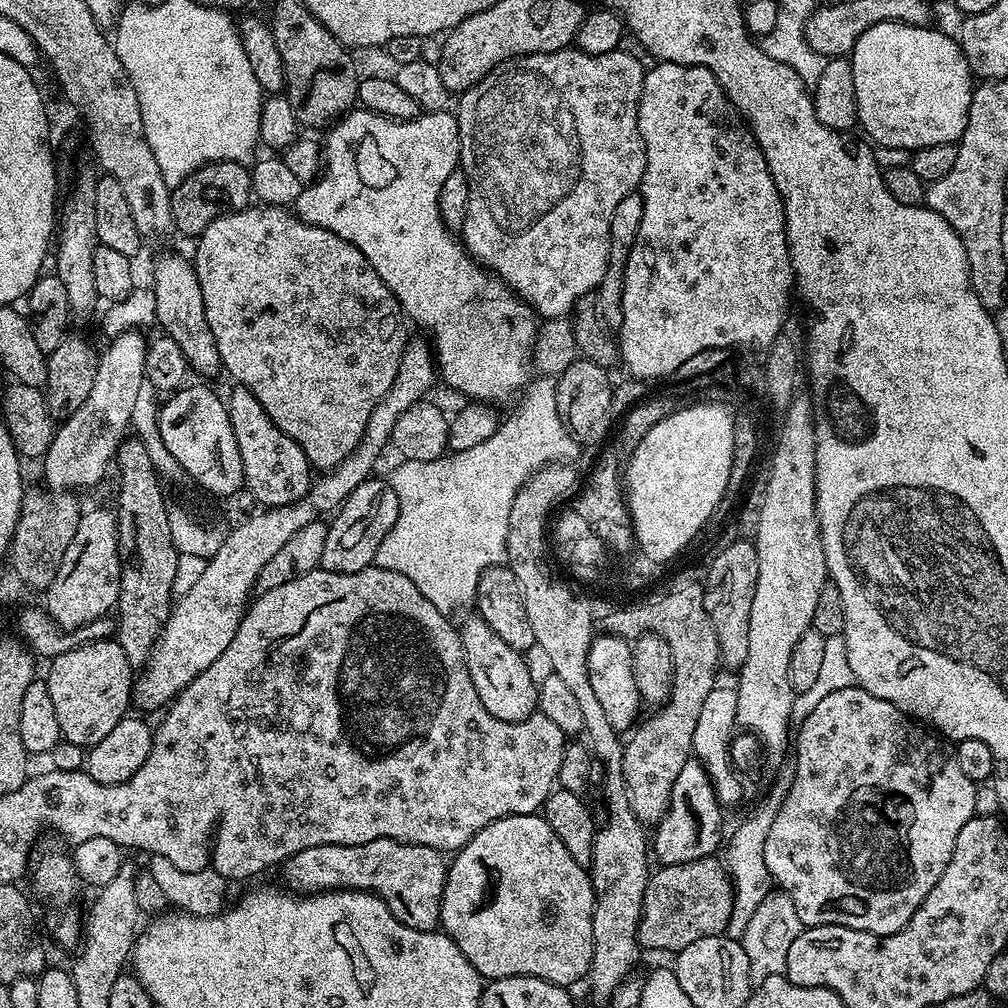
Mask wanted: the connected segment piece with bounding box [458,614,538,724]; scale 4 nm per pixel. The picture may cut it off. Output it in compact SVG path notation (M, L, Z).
M468 614L464 625L459 625L460 641L464 651L464 661L468 667L470 680L474 682L474 690L478 690L478 698L482 698L482 706L490 710L494 718L502 722L514 722L528 719L533 712L537 711L536 689L537 677L532 677L528 669L525 657L518 650L506 646L490 626L486 626L484 619L479 614Z

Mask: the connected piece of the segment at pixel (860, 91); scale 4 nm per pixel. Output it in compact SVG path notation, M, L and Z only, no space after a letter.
M882 22L878 26L870 26L870 30L866 30L866 34L862 34L862 38L858 38L858 42L853 46L850 53L850 59L852 69L854 70L854 94L858 102L858 114L856 118L859 127L861 129L864 127L865 134L863 133L863 135L873 145L915 150L922 146L956 144L959 141L960 136L966 130L966 122L968 121L968 111L970 110L970 102L972 101L972 93L974 91L974 83L972 84L974 73L968 66L968 60L964 57L964 51L953 37L951 40L946 33L939 32L936 26L919 28L918 26L906 26L905 24L895 24L894 22Z

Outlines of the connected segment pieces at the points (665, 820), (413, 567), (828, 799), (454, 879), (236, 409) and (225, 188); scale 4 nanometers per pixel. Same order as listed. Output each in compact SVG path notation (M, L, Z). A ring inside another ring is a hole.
M695 758L688 759L686 766L682 766L678 779L674 781L674 790L670 792L670 806L654 828L655 859L657 856L661 865L685 864L713 855L717 851L715 848L718 846L720 848L722 844L722 838L720 842L720 811L722 811L722 805L716 798L716 789L712 787L704 765Z
M551 376L533 379L519 404L516 413L505 424L503 421L486 442L478 442L478 446L470 446L470 450L445 454L430 462L404 460L390 475L400 509L390 534L386 534L382 546L378 546L375 567L394 570L410 578L410 582L414 582L414 586L418 586L418 590L422 590L444 616L451 617L459 608L471 609L485 568L507 561L506 530L510 522L510 506L514 506L514 498L521 486L545 464L575 461L578 440L558 414L556 380Z
M853 686L846 690L834 690L814 706L814 711L798 725L794 732L794 786L790 786L790 794L786 794L786 802L782 802L782 810L774 818L774 824L766 839L765 860L773 881L779 891L784 892L794 902L794 910L798 910L801 925L837 924L863 932L873 932L876 936L889 936L906 926L918 910L918 906L930 890L942 878L946 866L956 849L958 834L962 826L977 815L975 796L977 785L958 767L955 747L947 739L941 738L935 731L921 726L911 715L898 706L886 702L882 698L874 698L866 689Z
M543 815L503 816L494 823L487 824L482 830L478 830L478 834L474 834L474 838L470 838L470 842L466 842L466 846L451 857L448 864L448 880L444 884L444 893L440 903L439 927L445 936L449 936L456 943L458 950L466 954L470 966L474 966L474 970L478 970L478 974L485 981L501 980L507 976L533 976L551 984L572 986L575 980L583 981L592 966L592 919L595 909L596 899L592 889L591 875L586 871L585 865L574 862L574 858L570 858L566 846L562 846L558 834L550 830Z
M236 386L226 396L230 426L234 430L234 442L238 442L238 454L242 458L244 471L244 488L265 509L281 508L287 504L298 502L307 496L314 483L314 472L310 467L306 454L294 438L282 434L278 426L262 410L262 402L250 394L250 390Z
M216 160L194 170L172 194L172 227L178 233L199 238L214 218L227 212L241 212L253 203L252 174L247 163L238 160Z

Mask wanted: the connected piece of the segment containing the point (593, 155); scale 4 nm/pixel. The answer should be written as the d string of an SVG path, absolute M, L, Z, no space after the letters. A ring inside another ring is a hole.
M565 50L518 56L515 60L507 60L505 64L500 64L492 72L486 73L473 88L469 88L459 97L460 105L458 100L454 108L460 135L459 167L466 174L470 186L470 202L462 229L462 243L477 264L482 264L495 272L521 300L531 304L532 309L544 318L567 317L583 296L593 295L599 289L610 258L610 218L614 218L618 202L622 202L622 198L637 191L644 178L646 158L644 143L638 130L638 106L646 64L643 64L638 57L624 51L586 54L579 50ZM532 174L540 174L540 196L526 196L526 220L518 220L520 198L524 196L524 188L532 186Z

